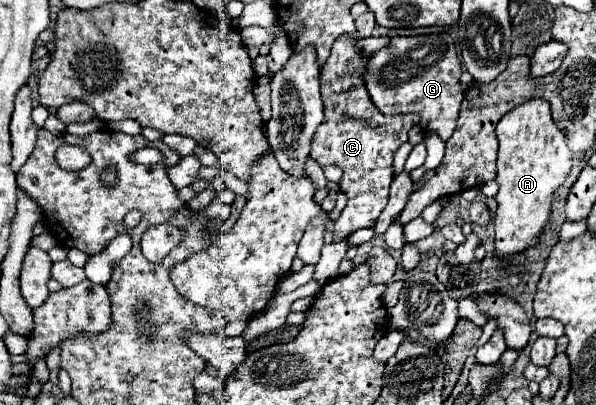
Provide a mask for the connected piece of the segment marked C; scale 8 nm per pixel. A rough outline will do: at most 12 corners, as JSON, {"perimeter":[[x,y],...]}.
{"perimeter":[[348,90],[328,106],[310,156],[344,170],[348,204],[334,242],[372,228],[386,208],[394,152],[416,114],[346,116]]}

